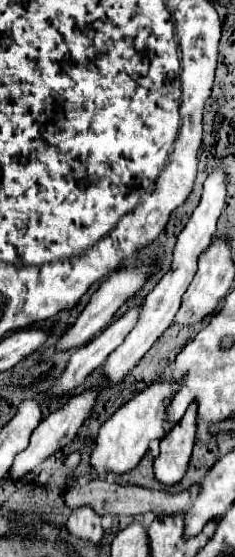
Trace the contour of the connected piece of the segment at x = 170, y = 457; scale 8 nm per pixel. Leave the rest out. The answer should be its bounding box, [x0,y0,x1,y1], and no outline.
[154,405,196,485]

